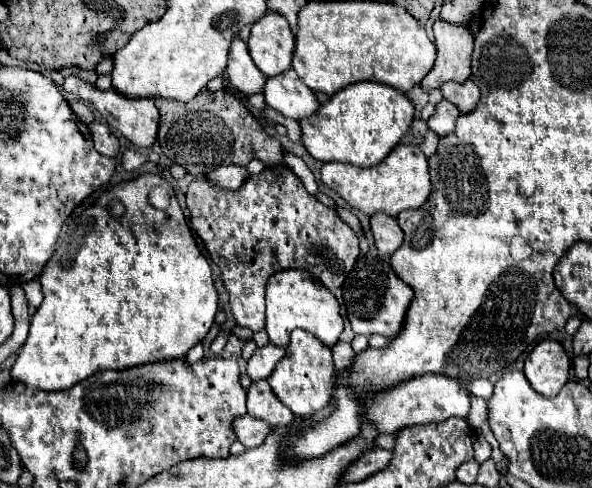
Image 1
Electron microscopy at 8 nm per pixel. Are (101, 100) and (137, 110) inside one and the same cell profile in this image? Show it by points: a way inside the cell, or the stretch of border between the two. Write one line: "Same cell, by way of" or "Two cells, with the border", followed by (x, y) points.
Same cell, by way of (138, 106)

